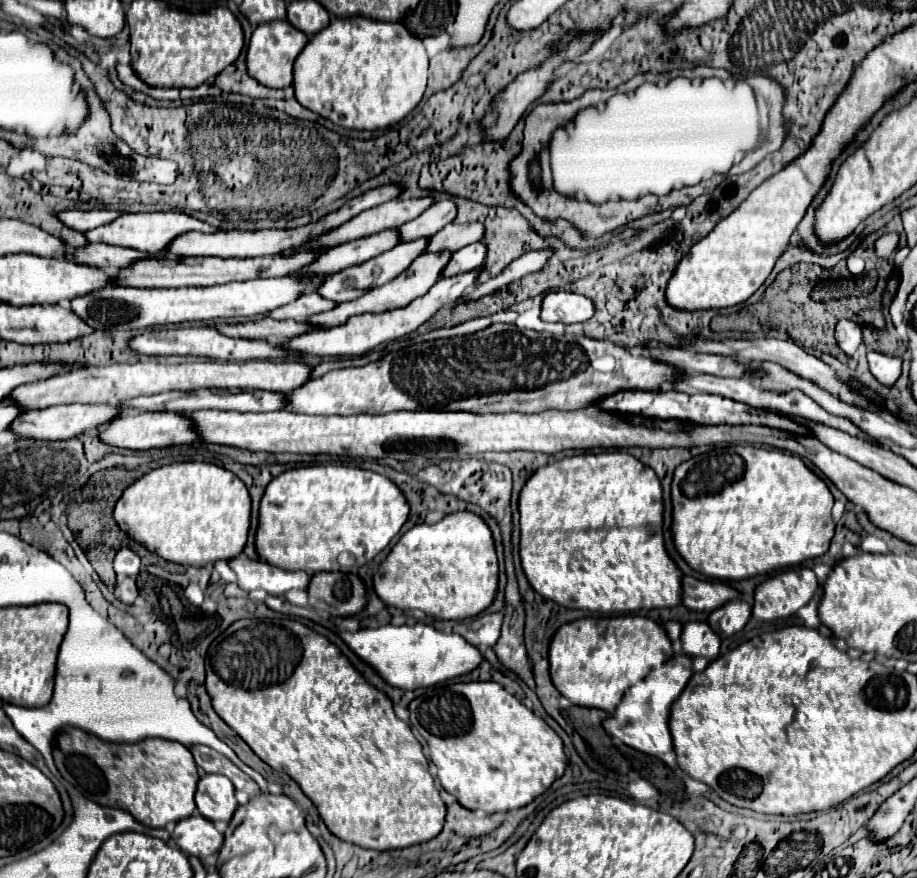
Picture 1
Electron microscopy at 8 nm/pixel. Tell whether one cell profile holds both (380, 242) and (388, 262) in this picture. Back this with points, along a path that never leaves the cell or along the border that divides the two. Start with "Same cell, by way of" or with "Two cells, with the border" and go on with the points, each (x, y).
Two cells, with the border (334, 273), (343, 271), (347, 267), (361, 265), (361, 263), (377, 257), (377, 255), (382, 255), (385, 251), (390, 251), (395, 245), (402, 242)

